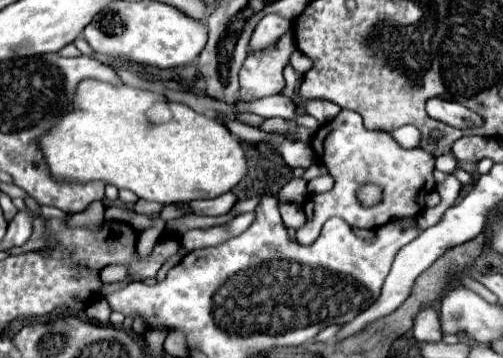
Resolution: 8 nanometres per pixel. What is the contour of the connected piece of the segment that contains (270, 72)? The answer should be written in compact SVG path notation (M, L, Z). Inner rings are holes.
M286 33L270 51L250 53L240 69L240 99L256 101L268 95L278 95L284 89L282 69L290 53L296 49L292 33Z

